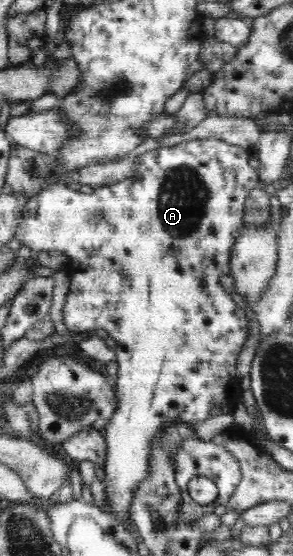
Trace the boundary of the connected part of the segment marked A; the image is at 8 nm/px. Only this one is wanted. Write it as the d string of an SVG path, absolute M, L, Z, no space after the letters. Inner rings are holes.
M197 138L171 147L164 146L153 149L136 157L135 162L139 178L127 178L108 186L93 186L93 191L89 194L64 187L41 190L25 204L23 217L16 233L17 239L22 245L32 249L35 253L40 251L64 253L69 262L74 263L77 271L70 277L70 288L62 309L65 327L72 332L104 329L117 343L115 352L119 372L117 386L114 387L117 394L117 411L102 430L105 441L107 441L106 462L102 467L105 471L103 484L107 495L107 506L111 506L107 507L107 513L120 521L129 532L131 532L131 524L125 521L129 521L130 518L133 492L137 492L137 487L149 475L151 443L160 428L168 422L199 422L218 417L218 415L231 414L241 400L242 390L239 377L236 377L236 367L238 355L248 336L247 318L231 294L222 288L220 277L230 273L230 253L234 247L235 238L240 234L240 229L244 225L243 217L245 217L244 209L248 193L256 187L261 187L254 153L215 138Z

